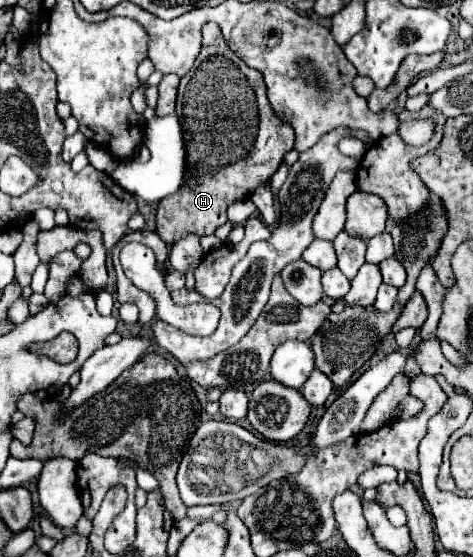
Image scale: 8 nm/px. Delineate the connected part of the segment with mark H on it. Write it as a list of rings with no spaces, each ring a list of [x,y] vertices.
[[[206,23],[202,27],[202,51],[194,61],[188,75],[182,77],[178,87],[178,101],[176,101],[176,115],[180,117],[188,161],[188,177],[180,187],[180,193],[168,195],[158,203],[156,211],[156,233],[168,245],[180,241],[182,237],[196,233],[196,235],[212,235],[216,227],[226,223],[226,207],[238,199],[246,199],[254,187],[268,181],[278,165],[282,163],[284,155],[294,147],[294,133],[292,125],[276,117],[272,113],[272,105],[268,105],[266,85],[260,71],[248,67],[240,57],[236,57],[216,23]]]

